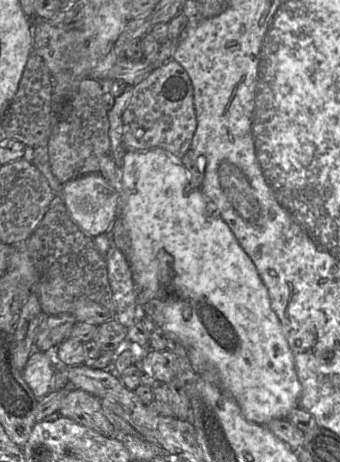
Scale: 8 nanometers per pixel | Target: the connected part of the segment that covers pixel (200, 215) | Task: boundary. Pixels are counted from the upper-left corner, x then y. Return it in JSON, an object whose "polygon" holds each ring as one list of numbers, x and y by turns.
{"polygon":[[162,148,148,150,127,150,119,168,121,191,120,216,124,220,130,237,127,261,132,279,139,293,151,296,148,316,163,333,173,334,187,349,190,362,196,373,207,381,218,383,237,402,244,417,258,424,267,424,275,418,286,418,289,412,299,406,300,382,296,362,288,346,282,325,276,315,267,288,250,257,240,246,229,226,199,188,192,188,190,176,181,164]]}

